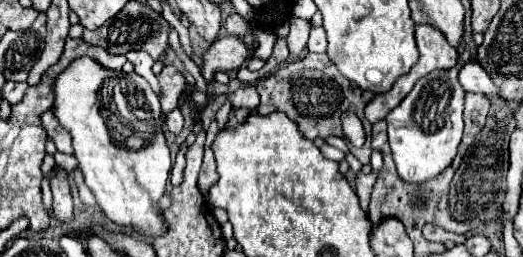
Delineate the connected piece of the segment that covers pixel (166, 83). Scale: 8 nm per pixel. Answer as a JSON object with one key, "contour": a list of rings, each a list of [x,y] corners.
{"contour":[[[165,65],[163,71],[159,73],[159,83],[163,89],[163,97],[161,97],[161,111],[169,113],[173,111],[179,103],[179,95],[185,89],[185,75],[179,73],[179,69],[175,65]]]}

